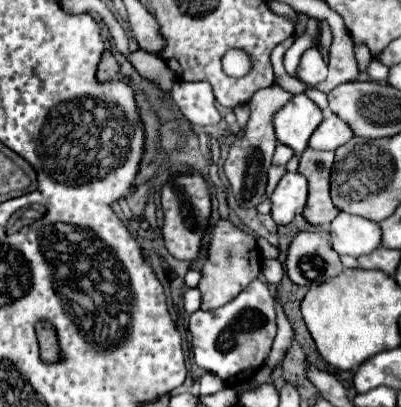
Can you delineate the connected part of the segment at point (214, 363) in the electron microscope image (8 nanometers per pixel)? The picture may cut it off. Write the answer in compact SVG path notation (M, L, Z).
M253 280L235 300L213 312L193 312L189 316L189 332L195 364L225 382L247 382L271 350L277 330L275 316L275 298L261 280Z

